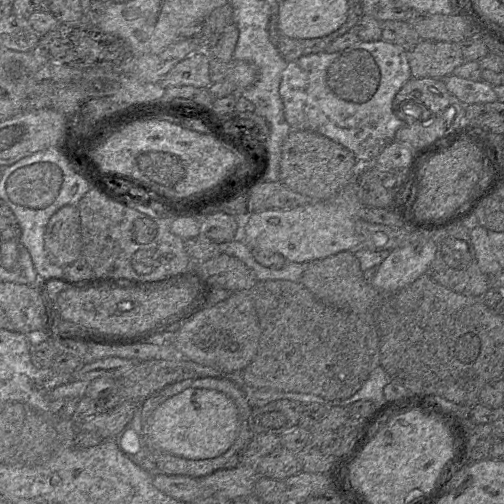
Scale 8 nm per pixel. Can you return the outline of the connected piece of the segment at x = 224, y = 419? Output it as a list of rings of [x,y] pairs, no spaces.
[[[187,388],[161,403],[148,418],[148,447],[188,459],[213,458],[228,450],[238,429],[238,408],[228,395],[213,389]]]

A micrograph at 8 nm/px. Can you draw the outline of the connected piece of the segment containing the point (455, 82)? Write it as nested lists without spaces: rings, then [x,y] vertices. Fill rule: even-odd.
[[[453,74],[445,77],[443,80],[447,90],[465,105],[498,100],[493,86],[482,80],[471,81]]]

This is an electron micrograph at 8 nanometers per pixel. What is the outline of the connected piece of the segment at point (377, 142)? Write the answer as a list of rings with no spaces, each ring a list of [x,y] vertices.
[[[382,39],[369,42],[360,41],[359,43],[356,43],[338,52],[320,52],[304,55],[288,63],[282,73],[282,81],[280,84],[279,92],[283,100],[285,119],[291,126],[292,130],[311,130],[318,132],[323,136],[326,136],[331,140],[340,143],[351,152],[353,152],[357,161],[359,162],[359,165],[366,165],[372,164],[372,162],[379,155],[382,149],[390,142],[395,140],[395,133],[397,129],[402,125],[402,121],[399,120],[393,113],[392,102],[395,95],[404,85],[404,83],[406,83],[410,78],[412,78],[412,76],[410,72],[407,52],[405,52],[401,47]]]

